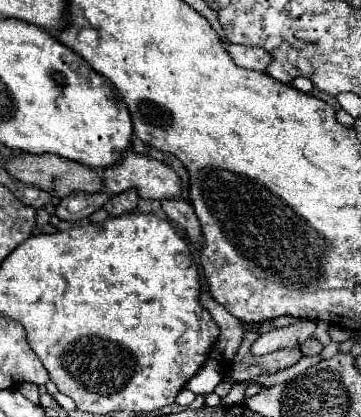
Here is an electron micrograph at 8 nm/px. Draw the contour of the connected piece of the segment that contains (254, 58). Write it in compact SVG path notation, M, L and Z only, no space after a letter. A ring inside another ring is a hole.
M226 44L226 50L238 66L248 68L248 70L262 72L270 62L270 56L262 48L252 48L252 46L242 46L242 44Z

